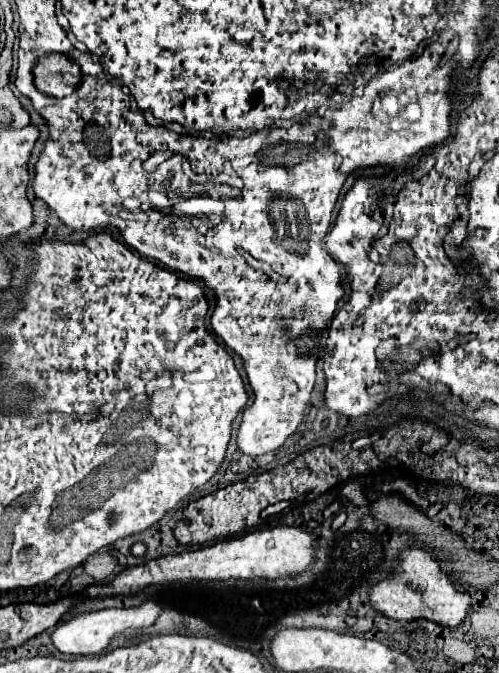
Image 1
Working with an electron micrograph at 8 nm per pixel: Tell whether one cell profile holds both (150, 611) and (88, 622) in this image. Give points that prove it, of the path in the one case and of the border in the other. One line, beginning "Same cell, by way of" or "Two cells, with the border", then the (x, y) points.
Same cell, by way of (119, 616)

